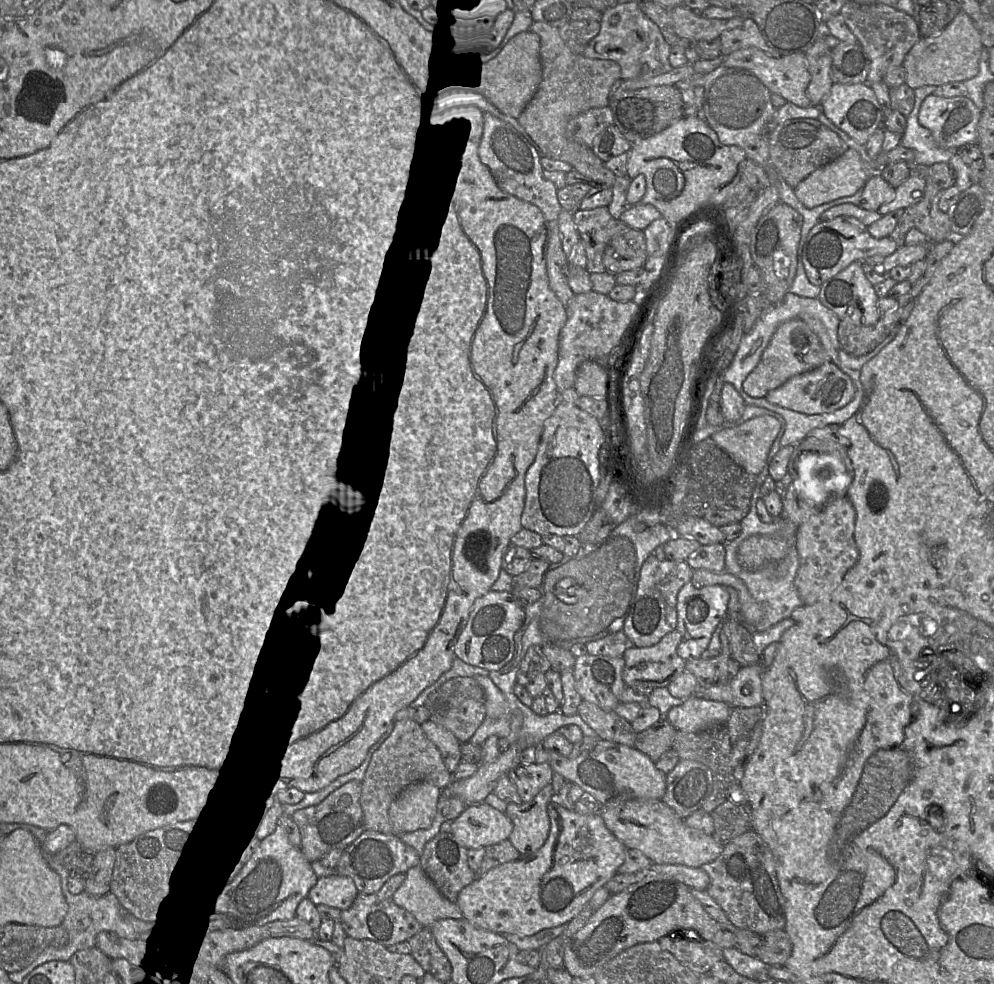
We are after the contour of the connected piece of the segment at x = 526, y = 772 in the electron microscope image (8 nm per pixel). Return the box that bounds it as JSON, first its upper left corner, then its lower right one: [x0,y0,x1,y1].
[508,763,554,802]

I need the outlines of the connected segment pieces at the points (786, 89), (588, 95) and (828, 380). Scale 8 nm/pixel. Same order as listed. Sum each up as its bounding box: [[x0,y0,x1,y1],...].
[[723,47,811,107],[517,22,621,189],[765,361,854,415]]

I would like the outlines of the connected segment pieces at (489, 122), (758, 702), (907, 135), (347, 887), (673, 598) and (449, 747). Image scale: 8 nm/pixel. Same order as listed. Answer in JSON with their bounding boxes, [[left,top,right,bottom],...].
[[481,119,562,221],[696,663,764,708],[901,85,957,166],[307,872,358,910],[623,553,693,647],[421,720,461,774]]

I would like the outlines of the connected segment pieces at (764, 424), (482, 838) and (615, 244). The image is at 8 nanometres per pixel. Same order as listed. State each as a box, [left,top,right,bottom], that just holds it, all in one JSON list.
[[710,416,779,475],[451,803,512,849],[603,227,647,275]]

